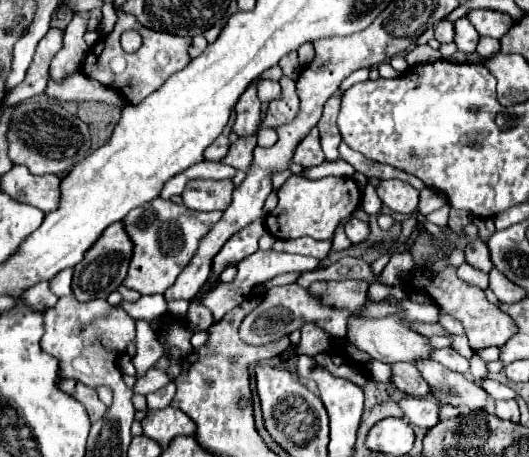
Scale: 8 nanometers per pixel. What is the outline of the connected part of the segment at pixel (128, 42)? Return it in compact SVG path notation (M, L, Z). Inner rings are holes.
M127 31L122 36L120 41L122 41L122 49L126 51L126 53L134 53L134 51L138 51L140 49L140 45L142 45L142 37L137 31Z

